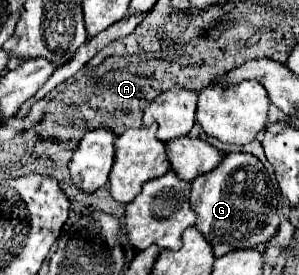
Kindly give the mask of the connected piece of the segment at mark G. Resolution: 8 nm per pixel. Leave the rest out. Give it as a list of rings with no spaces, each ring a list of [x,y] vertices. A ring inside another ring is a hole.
[[[227,153],[213,171],[199,175],[191,183],[189,199],[191,199],[191,207],[197,215],[197,223],[193,227],[197,227],[197,231],[201,231],[201,235],[205,235],[205,239],[209,239],[209,245],[213,247],[215,257],[221,257],[227,251],[263,245],[263,243],[271,241],[279,231],[277,205],[281,199],[281,191],[277,187],[277,179],[269,175],[265,165],[257,157],[253,157],[253,155],[247,157],[247,155],[249,153]]]

